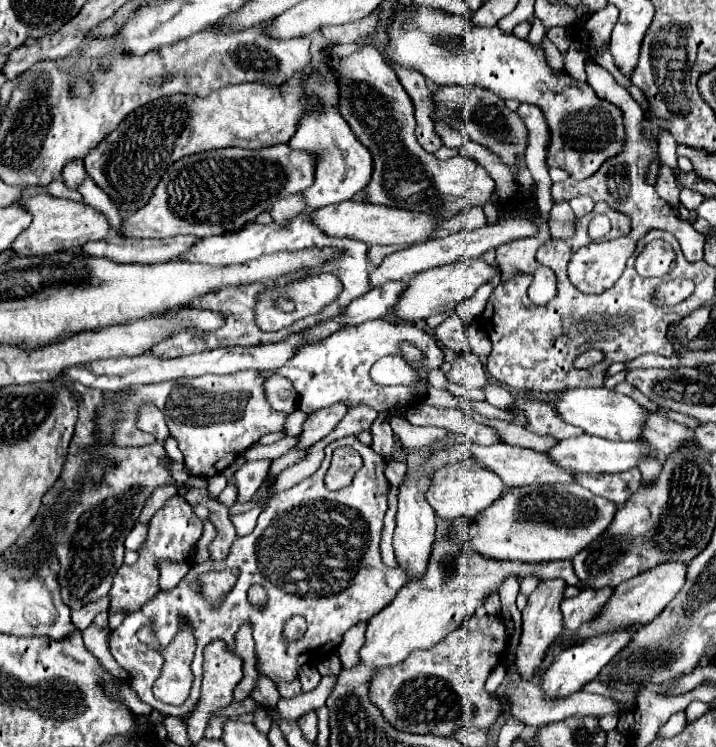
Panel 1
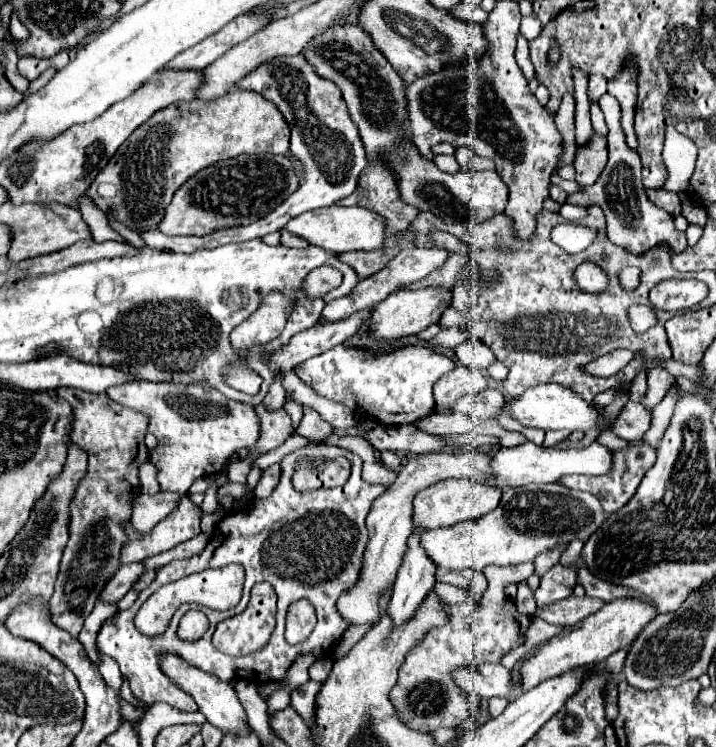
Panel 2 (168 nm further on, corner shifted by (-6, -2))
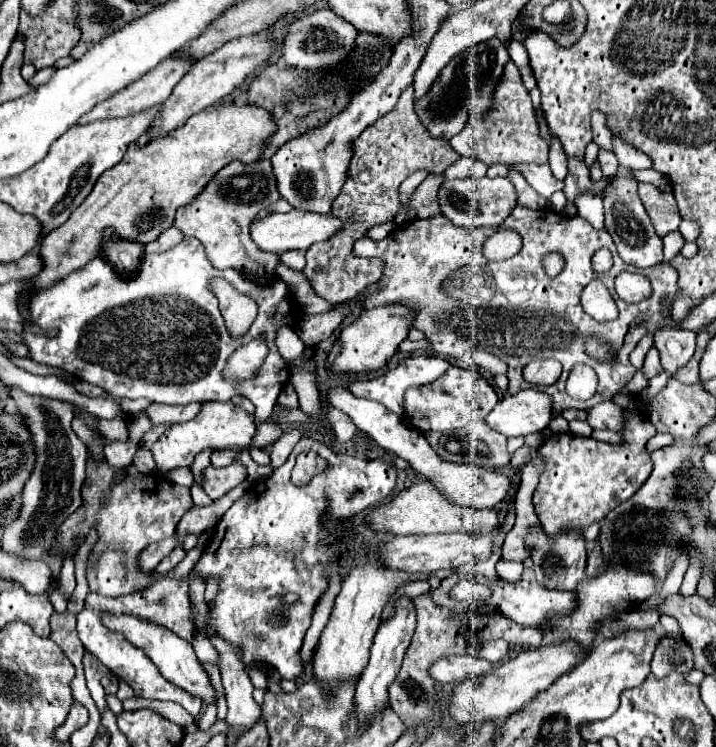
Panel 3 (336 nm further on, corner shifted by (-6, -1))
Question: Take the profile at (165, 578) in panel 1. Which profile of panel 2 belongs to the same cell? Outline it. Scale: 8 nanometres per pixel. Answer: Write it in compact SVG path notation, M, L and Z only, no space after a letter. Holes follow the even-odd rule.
M158 492L156 496L140 494L134 502L134 512L132 512L132 522L138 528L138 532L148 532L150 528L154 528L154 522L166 516L180 498L182 498L180 494L172 492Z

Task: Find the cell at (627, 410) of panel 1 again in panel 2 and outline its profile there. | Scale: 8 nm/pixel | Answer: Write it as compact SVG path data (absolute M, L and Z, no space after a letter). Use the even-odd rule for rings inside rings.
M542 384L542 386L534 386L530 390L526 390L526 394L522 394L522 398L514 398L508 400L508 412L514 420L522 422L526 428L542 428L542 430L590 430L590 428L600 428L600 430L610 430L612 424L608 426L600 426L600 408L594 408L592 402L582 400L578 394L574 394L570 388L566 386L558 386L558 384Z

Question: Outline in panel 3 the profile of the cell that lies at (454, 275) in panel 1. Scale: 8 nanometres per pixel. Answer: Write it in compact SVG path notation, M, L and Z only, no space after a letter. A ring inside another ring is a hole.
M388 303L374 309L364 309L352 325L342 329L342 335L334 343L326 363L332 371L340 371L340 373L376 371L384 367L390 361L390 357L398 351L398 345L406 341L412 323L414 323L414 309L402 303Z

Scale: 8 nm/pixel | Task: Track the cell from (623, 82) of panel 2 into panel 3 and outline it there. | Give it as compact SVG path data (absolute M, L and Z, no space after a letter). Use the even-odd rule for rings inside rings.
M612 135L612 145L614 145L614 155L618 157L618 163L620 167L624 169L650 169L652 167L652 161L640 151L636 149L634 145L624 145L622 137L614 137Z

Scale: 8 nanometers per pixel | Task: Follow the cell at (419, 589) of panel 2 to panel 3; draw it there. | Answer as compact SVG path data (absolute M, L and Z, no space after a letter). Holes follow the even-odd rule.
M400 597L394 601L394 613L392 617L388 617L386 621L382 621L374 645L370 649L370 661L356 685L356 705L358 705L358 719L360 725L366 727L366 719L368 715L372 715L374 711L382 709L384 705L388 705L388 685L394 681L400 663L404 659L404 651L410 645L410 639L414 635L416 629L416 611L414 611L414 603L410 597Z

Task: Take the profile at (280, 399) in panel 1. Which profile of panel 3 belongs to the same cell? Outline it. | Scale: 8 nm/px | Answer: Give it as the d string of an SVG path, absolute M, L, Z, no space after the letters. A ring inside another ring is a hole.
M298 429L286 431L286 433L274 443L274 447L272 447L272 453L270 453L270 457L272 457L272 467L280 467L300 439L302 439L302 433L300 433Z

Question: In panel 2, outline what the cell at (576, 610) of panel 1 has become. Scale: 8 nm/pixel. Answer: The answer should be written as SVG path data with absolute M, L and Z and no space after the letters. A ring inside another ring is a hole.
M570 596L566 600L554 602L550 606L538 608L536 616L542 618L548 624L560 624L560 626L574 626L578 624L582 618L598 612L604 606L602 600L598 598L590 598L590 596Z

